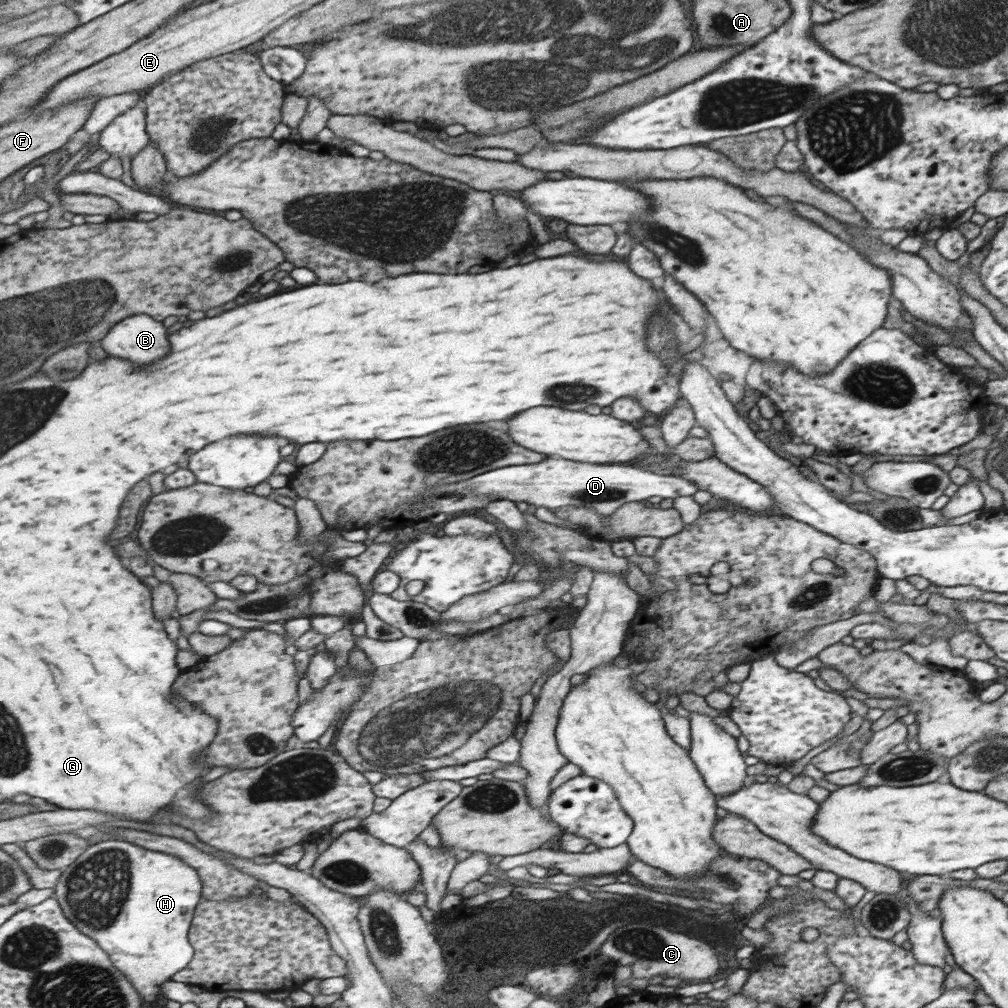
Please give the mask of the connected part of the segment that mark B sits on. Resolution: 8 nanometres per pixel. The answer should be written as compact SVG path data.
M148 314L126 318L104 340L104 348L120 358L130 358L138 366L150 366L172 352L164 322L154 320Z

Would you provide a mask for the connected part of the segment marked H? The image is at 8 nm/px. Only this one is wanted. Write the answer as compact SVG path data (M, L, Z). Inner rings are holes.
M114 839L92 845L65 870L57 887L56 898L61 902L66 916L110 952L116 966L132 978L145 1002L158 1004L163 995L160 986L184 971L197 952L190 940L190 932L197 909L204 901L202 892L204 882L200 872L181 856Z

